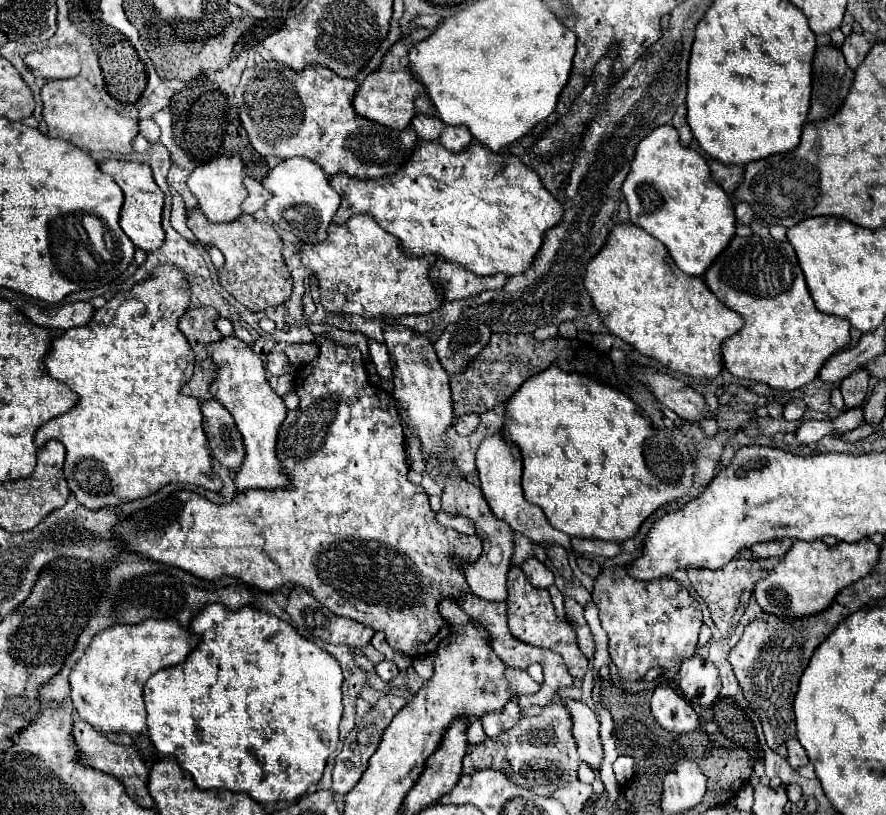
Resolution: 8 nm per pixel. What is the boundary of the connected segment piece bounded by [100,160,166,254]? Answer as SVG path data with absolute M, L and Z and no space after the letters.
M106 160L100 164L102 172L110 174L116 184L124 192L124 206L122 206L122 216L120 216L120 226L122 230L130 236L132 244L140 250L154 252L164 244L164 228L162 228L162 204L164 204L164 194L158 188L158 184L152 178L152 170L146 164L138 162L126 162L126 160Z

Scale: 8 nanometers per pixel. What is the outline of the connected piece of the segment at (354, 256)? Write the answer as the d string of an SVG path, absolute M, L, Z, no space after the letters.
M368 214L352 216L342 226L332 224L324 242L302 242L296 246L296 254L310 274L318 278L320 304L326 312L358 314L362 318L400 318L430 314L444 300L428 280L428 268L436 262L436 256L404 256L398 248L398 240L380 230Z

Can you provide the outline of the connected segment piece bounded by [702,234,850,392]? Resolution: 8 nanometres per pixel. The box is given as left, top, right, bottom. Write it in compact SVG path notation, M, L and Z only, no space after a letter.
M752 234L750 238L734 236L726 250L712 262L704 272L704 284L714 292L714 296L744 318L744 326L738 334L722 342L722 364L736 376L754 382L764 382L774 390L794 390L818 376L822 364L842 346L850 342L850 324L844 318L836 318L820 312L806 288L804 274L798 266L792 244L774 242L772 238L762 238Z

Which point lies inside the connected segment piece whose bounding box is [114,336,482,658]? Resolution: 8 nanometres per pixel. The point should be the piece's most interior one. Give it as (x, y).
(350, 528)

